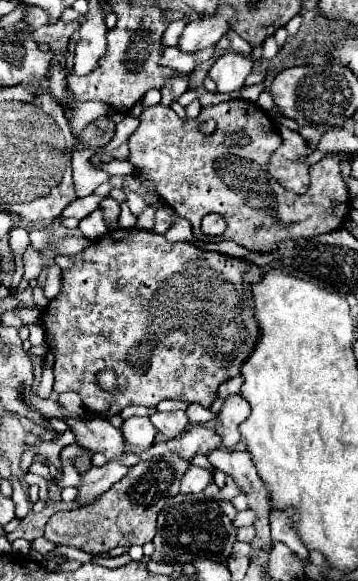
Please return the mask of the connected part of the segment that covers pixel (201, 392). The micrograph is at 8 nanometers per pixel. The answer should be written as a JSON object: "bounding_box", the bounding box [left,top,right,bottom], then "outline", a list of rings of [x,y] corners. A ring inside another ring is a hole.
{"bounding_box":[41,229,261,419],"outline":[[[143,229],[107,231],[71,259],[75,267],[61,273],[61,291],[43,309],[41,327],[55,355],[53,389],[79,393],[93,415],[111,419],[129,405],[155,407],[163,399],[211,407],[219,385],[239,375],[243,361],[251,357],[251,349],[259,341],[251,287],[261,281],[261,273],[247,259],[205,251],[189,243],[169,243],[163,235]],[[103,369],[115,371],[117,393],[99,387],[97,373]]]}

